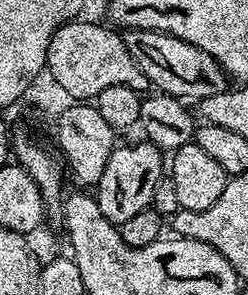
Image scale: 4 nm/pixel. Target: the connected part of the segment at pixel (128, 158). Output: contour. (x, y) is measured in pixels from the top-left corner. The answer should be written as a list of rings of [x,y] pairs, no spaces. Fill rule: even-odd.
[[[149,141],[141,142],[130,143],[127,147],[115,146],[112,157],[108,157],[108,166],[104,168],[104,177],[100,177],[96,188],[100,213],[115,225],[136,217],[136,213],[147,210],[153,204],[156,185],[164,174],[163,152]]]

